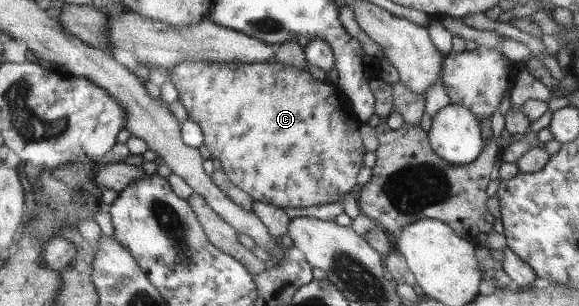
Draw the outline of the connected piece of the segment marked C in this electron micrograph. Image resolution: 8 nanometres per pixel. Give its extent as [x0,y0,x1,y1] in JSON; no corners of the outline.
[169,59,363,207]

